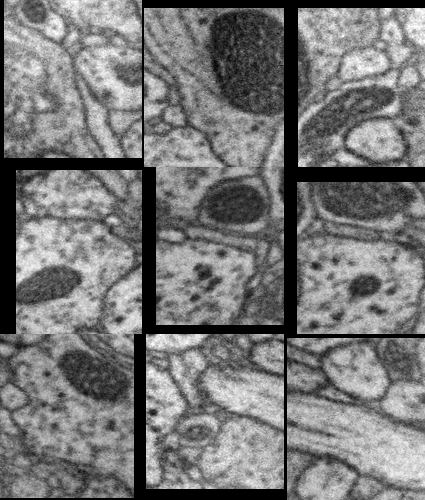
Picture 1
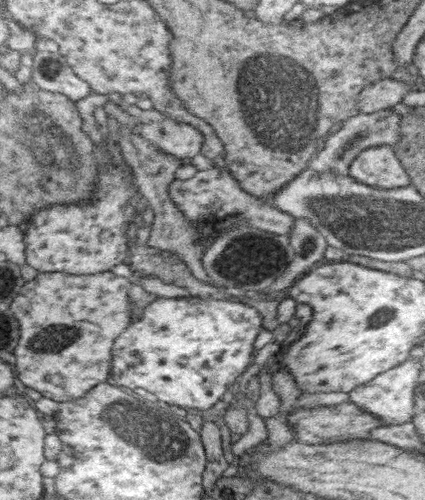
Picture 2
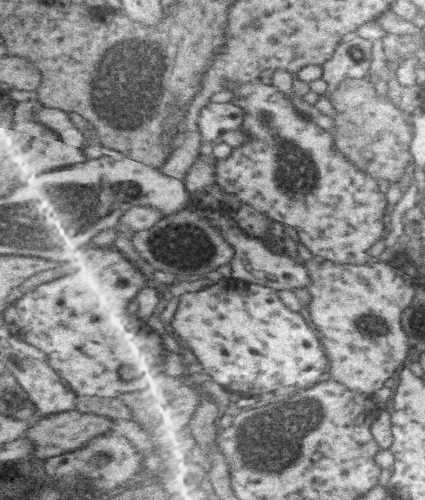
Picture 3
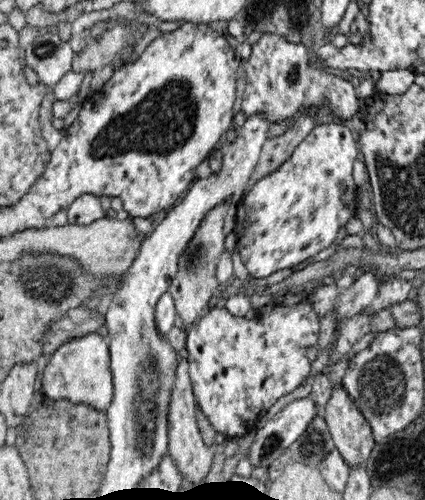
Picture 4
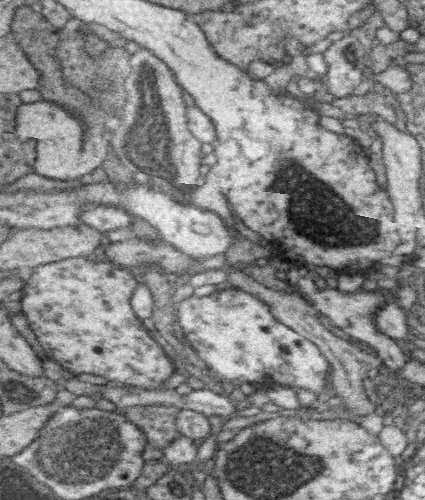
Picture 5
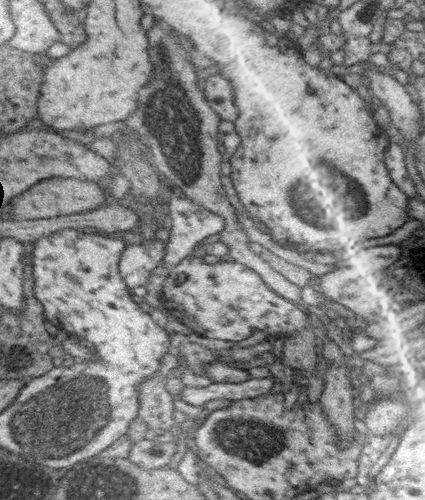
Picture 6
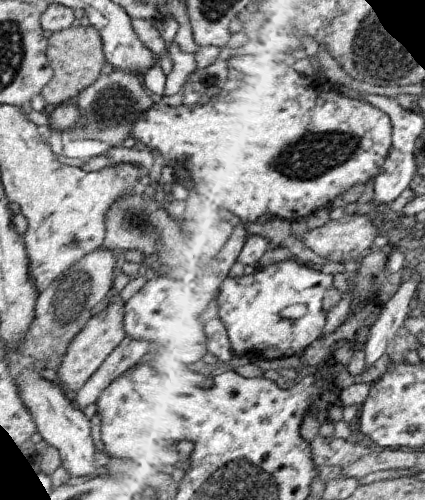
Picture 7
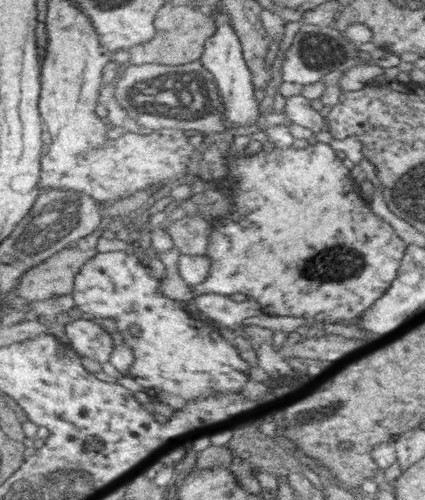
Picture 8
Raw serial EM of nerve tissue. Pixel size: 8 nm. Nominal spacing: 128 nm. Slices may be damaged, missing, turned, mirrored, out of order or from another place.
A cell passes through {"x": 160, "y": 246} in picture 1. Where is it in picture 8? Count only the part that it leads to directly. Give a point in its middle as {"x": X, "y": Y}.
{"x": 180, "y": 357}

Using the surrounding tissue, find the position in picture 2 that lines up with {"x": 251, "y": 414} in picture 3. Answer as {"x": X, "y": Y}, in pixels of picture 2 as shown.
{"x": 184, "y": 423}

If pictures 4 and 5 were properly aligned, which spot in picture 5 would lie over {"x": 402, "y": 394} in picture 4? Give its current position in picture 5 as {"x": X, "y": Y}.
{"x": 80, "y": 472}

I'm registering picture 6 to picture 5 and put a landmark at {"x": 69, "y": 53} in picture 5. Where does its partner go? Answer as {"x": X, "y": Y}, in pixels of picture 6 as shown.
{"x": 91, "y": 15}

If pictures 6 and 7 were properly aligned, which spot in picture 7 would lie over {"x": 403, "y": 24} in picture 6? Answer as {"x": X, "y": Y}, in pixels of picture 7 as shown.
{"x": 260, "y": 6}

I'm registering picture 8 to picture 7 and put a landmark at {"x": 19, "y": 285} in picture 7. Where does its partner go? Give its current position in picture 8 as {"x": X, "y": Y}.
{"x": 16, "y": 189}

